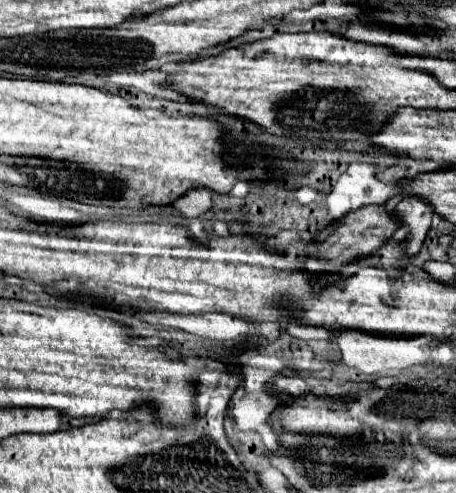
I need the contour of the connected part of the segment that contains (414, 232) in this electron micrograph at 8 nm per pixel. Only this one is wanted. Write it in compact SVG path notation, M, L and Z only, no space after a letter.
M405 196L397 202L397 206L389 206L389 210L397 212L397 216L405 216L403 226L409 226L407 254L409 256L417 254L421 248L421 242L425 240L431 228L431 218L435 214L433 204L429 204L427 200L421 200L419 196Z

